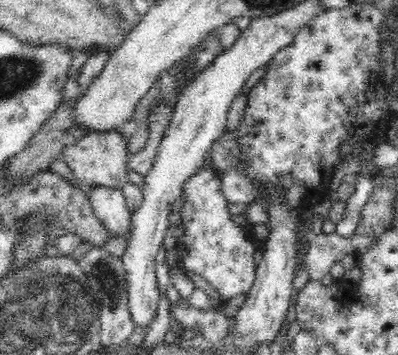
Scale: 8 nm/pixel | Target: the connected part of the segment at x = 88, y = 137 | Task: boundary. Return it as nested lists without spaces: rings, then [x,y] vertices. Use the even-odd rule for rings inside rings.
[[[92,131],[62,150],[68,166],[84,184],[120,189],[128,182],[128,139],[118,131]]]

